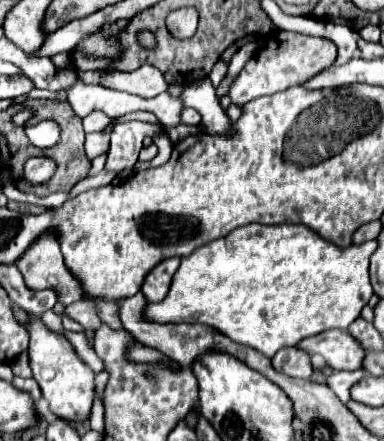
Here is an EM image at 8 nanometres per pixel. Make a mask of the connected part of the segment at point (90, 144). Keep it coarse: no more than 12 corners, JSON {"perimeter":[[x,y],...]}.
{"perimeter":[[109,133],[85,135],[85,153],[89,159],[109,149]]}

